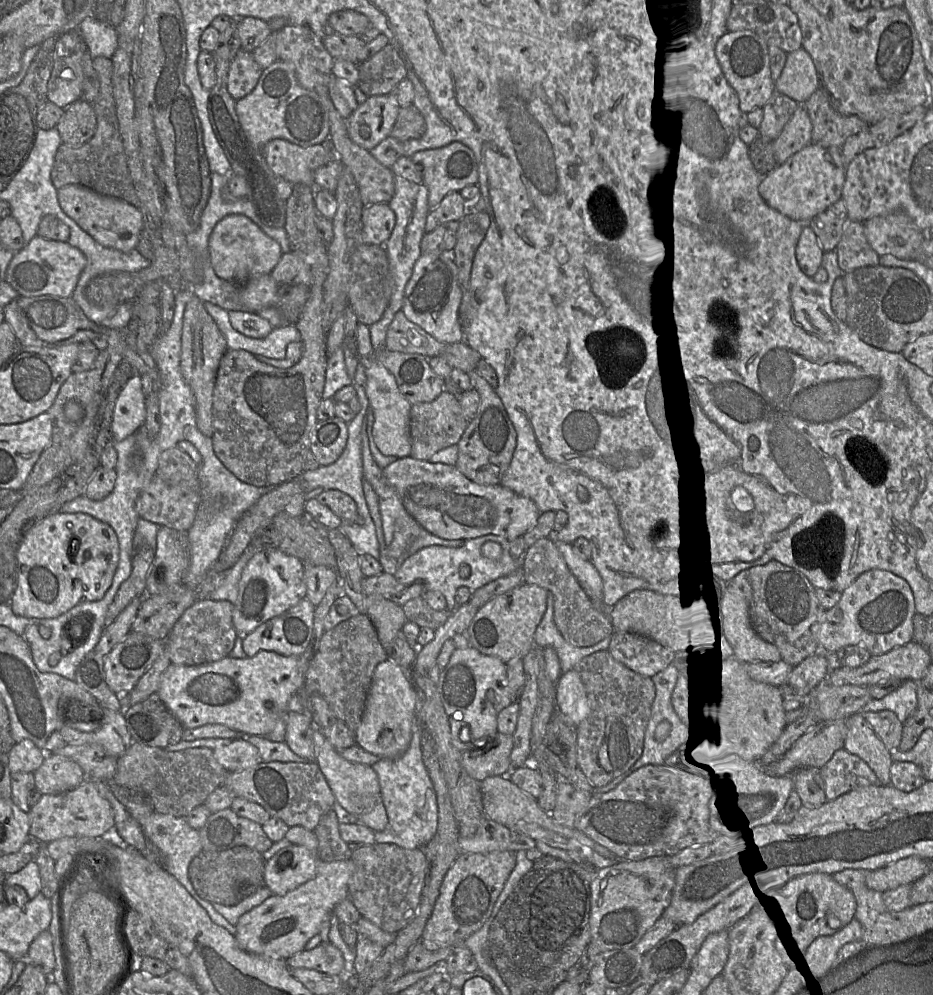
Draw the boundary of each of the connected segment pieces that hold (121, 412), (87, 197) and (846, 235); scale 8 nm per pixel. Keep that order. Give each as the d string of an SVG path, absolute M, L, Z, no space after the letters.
M134 374L120 392L111 425L112 440L119 442L137 432L146 419L146 397L142 390L142 378Z
M69 184L60 188L57 198L62 210L102 246L122 252L136 249L143 230L143 217L139 208L79 184Z
M847 221L836 249L838 266L843 272L879 265L879 255L869 245L863 222Z

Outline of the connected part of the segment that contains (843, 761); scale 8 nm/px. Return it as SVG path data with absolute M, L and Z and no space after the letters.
M844 748L834 753L820 769L820 773L828 801L857 788L879 784L876 774L868 764Z

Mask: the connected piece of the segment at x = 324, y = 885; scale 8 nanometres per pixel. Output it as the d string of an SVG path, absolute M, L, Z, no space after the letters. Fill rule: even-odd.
M293 826L287 831L285 839L316 854L315 877L284 895L272 895L257 907L244 913L238 920L235 934L241 949L284 960L304 950L305 944L314 935L319 934L323 921L331 918L335 906L349 897L349 880L354 872L351 859L325 862L318 858L318 838L314 831L302 826Z

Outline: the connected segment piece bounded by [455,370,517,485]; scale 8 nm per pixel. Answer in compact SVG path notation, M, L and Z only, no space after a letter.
M477 370L467 373L473 388L480 395L480 404L475 417L470 420L459 440L456 467L471 481L480 485L500 484L509 468L516 444L516 430L507 414L501 398Z

